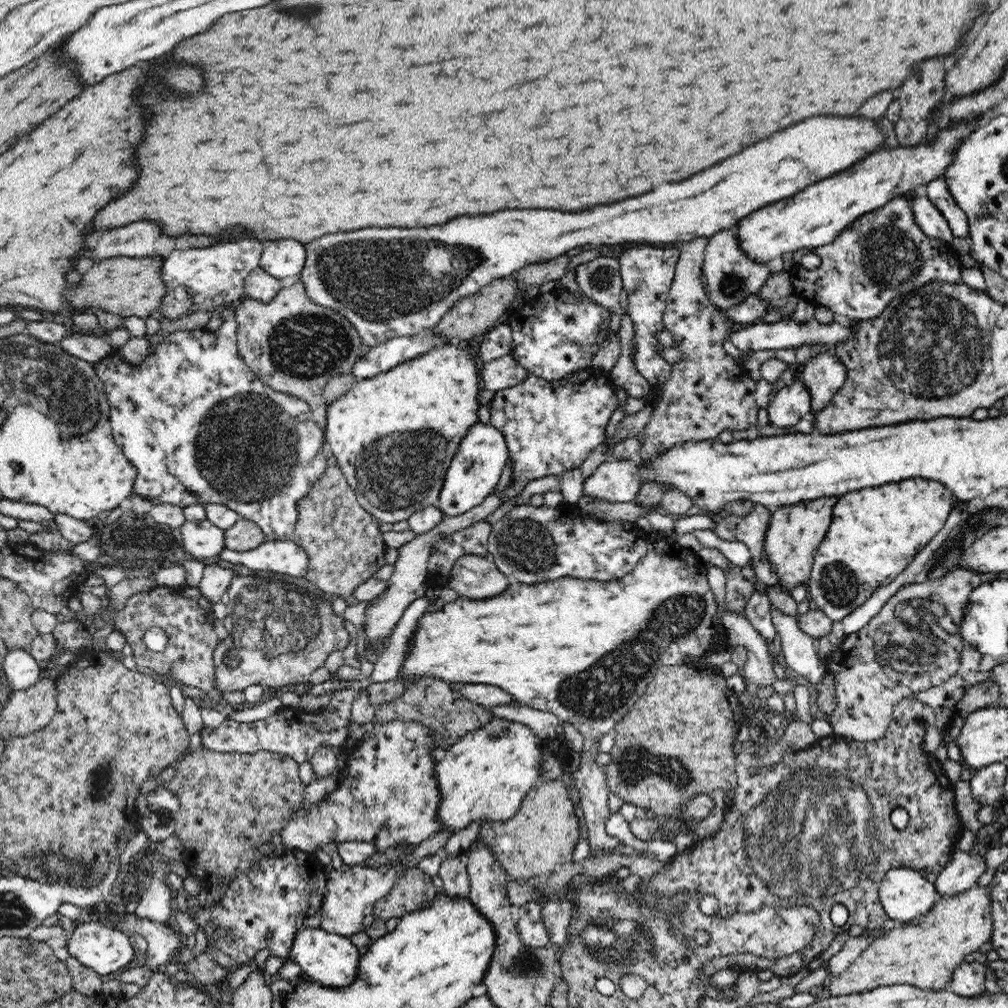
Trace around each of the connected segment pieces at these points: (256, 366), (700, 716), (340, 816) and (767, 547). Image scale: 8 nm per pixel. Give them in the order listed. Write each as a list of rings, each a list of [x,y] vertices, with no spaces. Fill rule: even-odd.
[[[296,281],[290,288],[284,287],[268,303],[245,297],[237,303],[233,317],[238,325],[237,347],[242,360],[254,371],[254,374],[272,390],[288,393],[305,400],[318,425],[325,428],[326,399],[324,390],[328,380],[352,371],[354,363],[360,358],[360,337],[352,324],[337,312],[322,308],[307,299],[304,285]]]
[[[713,664],[666,665],[656,668],[646,693],[634,704],[628,715],[613,730],[615,746],[610,752],[612,764],[606,766],[610,790],[625,803],[634,804],[644,814],[660,821],[673,821],[679,804],[698,793],[723,788],[725,793],[737,781],[734,740],[737,740],[736,702]]]
[[[392,718],[390,724],[374,724],[374,727],[377,730],[375,736],[360,741],[355,750],[346,754],[338,788],[315,803],[304,804],[282,830],[283,843],[288,849],[312,851],[325,848],[329,842],[366,841],[374,846],[375,852],[388,852],[391,848],[408,858],[418,844],[440,832],[438,803],[441,794],[433,773],[435,760],[431,730],[413,721],[398,721],[396,718]]]
[[[837,497],[818,498],[804,504],[782,506],[771,511],[763,540],[763,560],[776,574],[782,592],[791,594],[796,586],[808,584],[818,545],[828,530]]]

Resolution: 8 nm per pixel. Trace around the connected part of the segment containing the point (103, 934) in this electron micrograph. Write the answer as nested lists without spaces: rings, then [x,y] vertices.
[[[83,919],[67,938],[66,948],[70,957],[82,967],[92,969],[96,974],[110,974],[124,968],[134,958],[134,949],[128,941],[128,933],[96,920]]]

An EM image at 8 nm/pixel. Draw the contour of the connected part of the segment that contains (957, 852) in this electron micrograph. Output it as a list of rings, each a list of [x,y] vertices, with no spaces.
[[[954,848],[950,860],[945,864],[945,867],[932,877],[935,892],[940,898],[954,896],[955,894],[964,892],[976,884],[977,878],[985,870],[984,859],[982,856],[978,855],[978,853],[970,855],[966,851]]]

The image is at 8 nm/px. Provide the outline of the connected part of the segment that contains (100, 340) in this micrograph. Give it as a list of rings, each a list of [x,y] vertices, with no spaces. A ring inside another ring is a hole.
[[[75,330],[59,346],[71,355],[94,365],[112,354],[109,343],[106,337],[94,337],[91,333]]]

